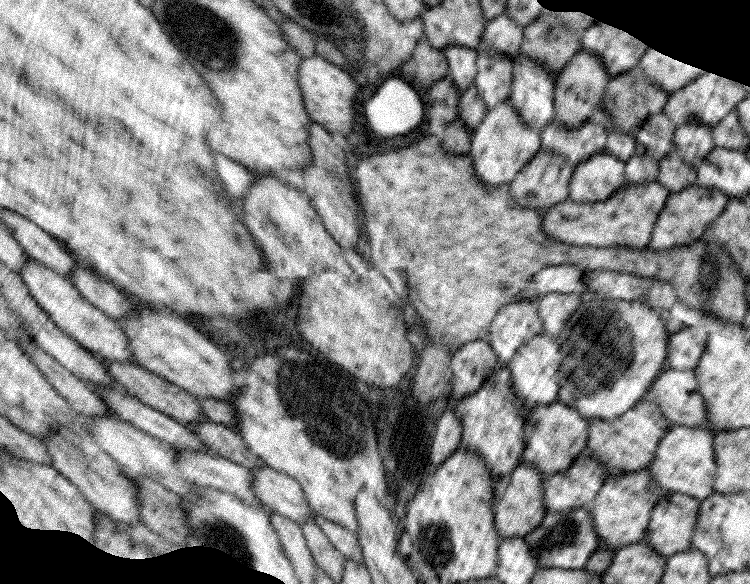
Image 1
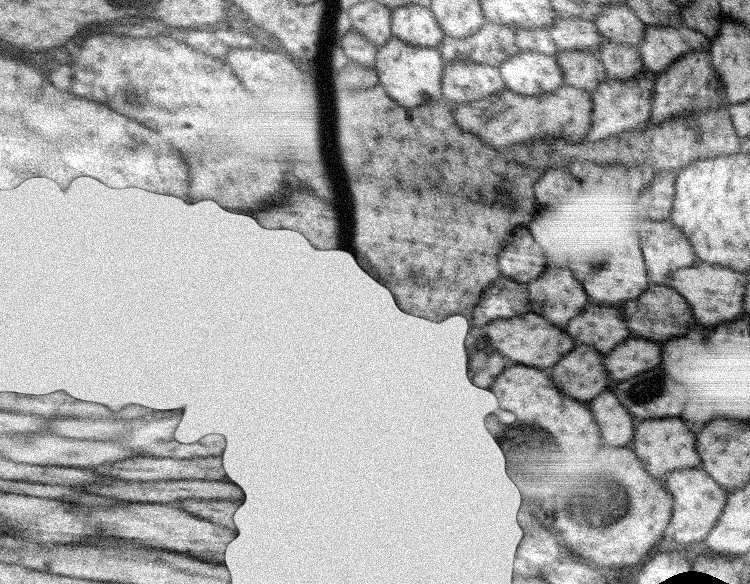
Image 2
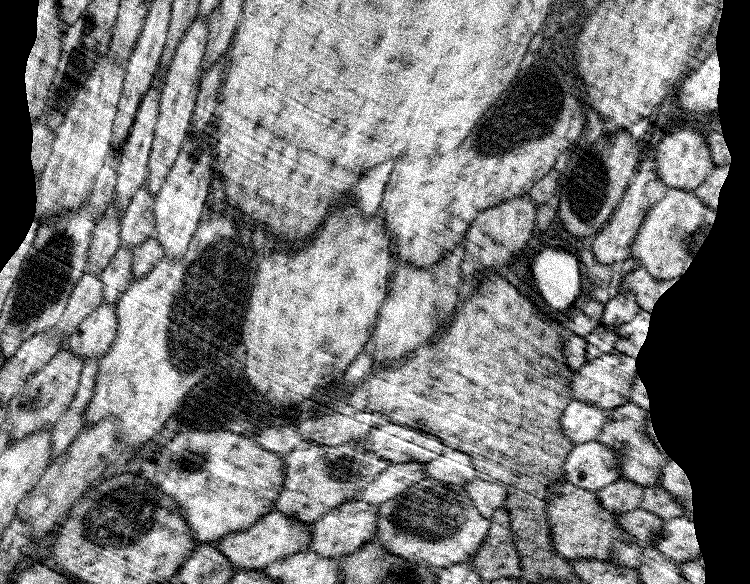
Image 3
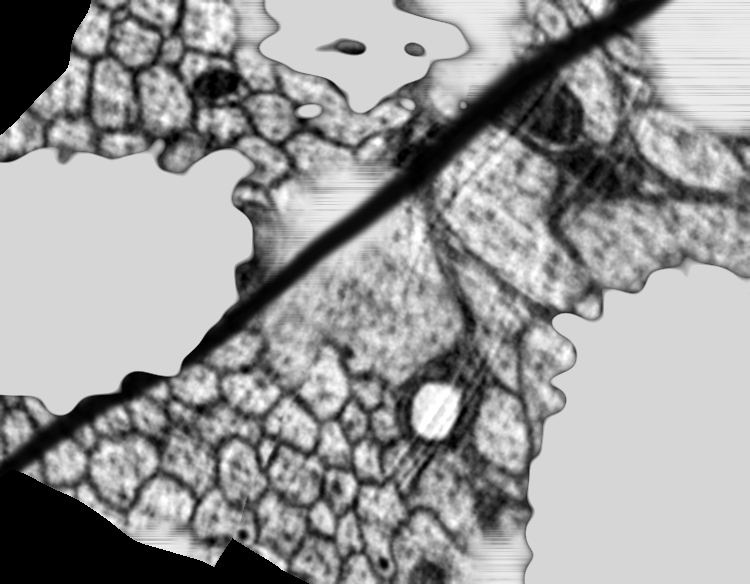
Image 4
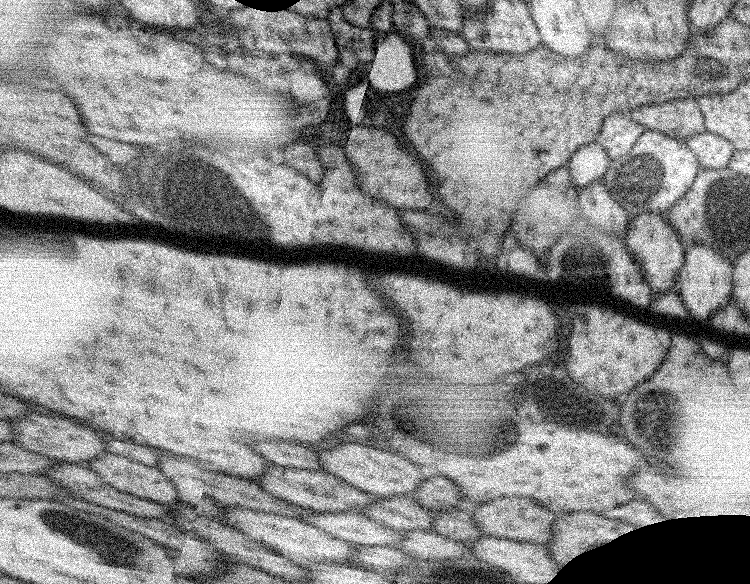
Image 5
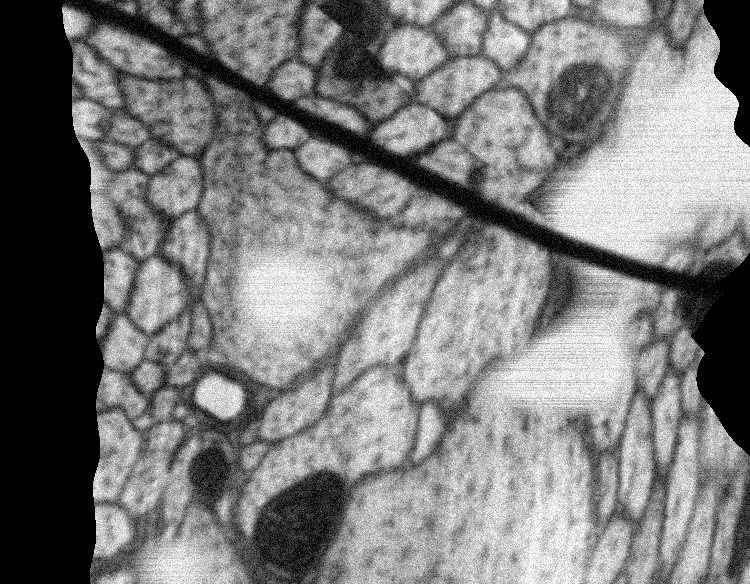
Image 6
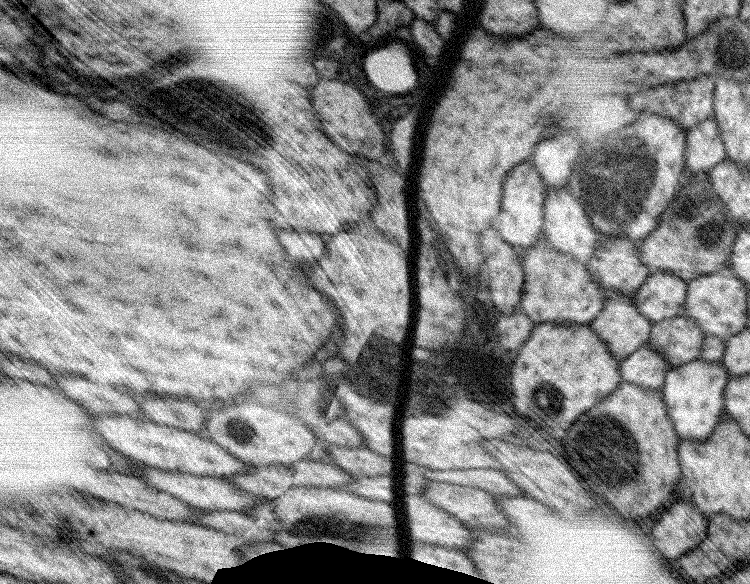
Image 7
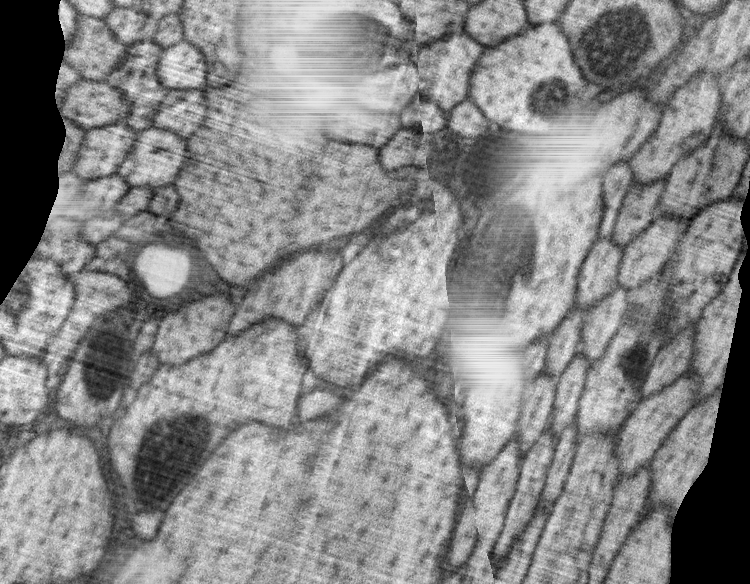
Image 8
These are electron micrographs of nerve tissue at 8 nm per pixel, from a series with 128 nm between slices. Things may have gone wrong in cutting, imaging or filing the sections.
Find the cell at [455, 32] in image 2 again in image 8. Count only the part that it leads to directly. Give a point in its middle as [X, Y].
[94, 102]

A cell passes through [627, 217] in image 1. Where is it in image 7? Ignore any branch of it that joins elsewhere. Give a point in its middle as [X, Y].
[651, 23]

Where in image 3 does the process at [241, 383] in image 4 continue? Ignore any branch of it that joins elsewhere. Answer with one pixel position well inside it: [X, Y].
[583, 422]

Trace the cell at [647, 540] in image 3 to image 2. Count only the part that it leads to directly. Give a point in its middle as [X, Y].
[623, 62]

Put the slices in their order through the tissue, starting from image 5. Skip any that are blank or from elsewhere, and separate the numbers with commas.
5, 6, 3, 7, 8, 1, 4, 2

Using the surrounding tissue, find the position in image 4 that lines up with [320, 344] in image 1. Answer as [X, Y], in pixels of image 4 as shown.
[517, 149]

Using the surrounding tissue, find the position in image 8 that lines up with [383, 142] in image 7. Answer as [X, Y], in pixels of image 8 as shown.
[227, 281]

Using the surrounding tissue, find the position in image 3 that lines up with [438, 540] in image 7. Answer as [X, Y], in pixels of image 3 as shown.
[21, 348]

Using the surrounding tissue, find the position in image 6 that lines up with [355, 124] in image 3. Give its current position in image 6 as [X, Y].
[455, 526]

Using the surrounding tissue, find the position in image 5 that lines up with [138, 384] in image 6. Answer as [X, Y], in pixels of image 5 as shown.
[377, 21]

